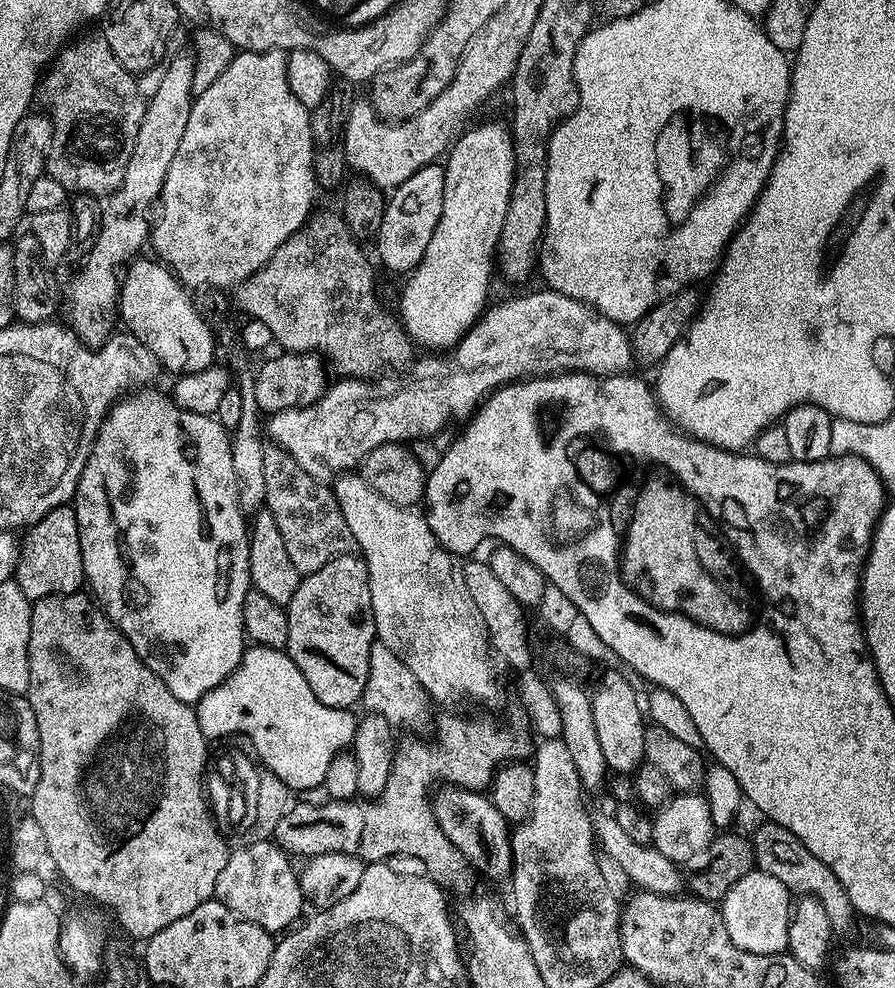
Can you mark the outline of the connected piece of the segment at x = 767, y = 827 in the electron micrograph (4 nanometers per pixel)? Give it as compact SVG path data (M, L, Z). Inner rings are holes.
M771 822L760 823L764 824L758 825L756 833L751 833L750 836L756 868L778 878L778 882L786 885L789 892L793 894L816 896L818 902L822 902L822 907L826 910L826 918L830 918L833 933L840 934L840 932L846 931L852 924L854 909L842 882L838 882L838 878L834 878L834 870L830 870L830 866L826 866L826 862L814 858L814 854L810 854L810 850L806 850L806 846L802 846L800 839L794 834L790 834L790 830Z

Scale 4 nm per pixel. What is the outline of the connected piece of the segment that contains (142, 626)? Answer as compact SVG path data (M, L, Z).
M144 386L131 393L132 400L121 398L112 405L108 417L96 435L96 444L90 458L86 458L79 486L76 490L74 507L78 518L80 545L82 546L82 566L84 578L91 595L95 597L104 613L122 630L122 634L134 646L134 650L166 682L170 694L182 702L195 705L210 690L222 683L233 672L246 651L246 637L242 622L242 606L251 585L250 554L248 553L249 525L246 514L238 502L238 482L234 482L234 458L229 429L223 428L219 420L211 416L194 414L182 410L167 391L159 392L156 386Z

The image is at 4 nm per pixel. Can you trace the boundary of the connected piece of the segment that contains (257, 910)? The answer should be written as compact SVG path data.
M272 840L239 847L229 851L226 866L222 866L222 874L218 874L215 899L222 901L235 916L254 922L267 932L280 934L291 929L301 919L300 911L306 908L306 901L289 853Z

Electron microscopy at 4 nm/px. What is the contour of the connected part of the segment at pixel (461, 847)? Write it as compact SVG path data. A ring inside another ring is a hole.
M444 782L431 793L430 799L432 813L435 814L440 829L446 834L446 838L450 838L450 842L456 844L456 849L473 869L479 870L485 864L492 876L509 875L513 865L510 825L502 818L502 814L498 814L491 799L483 791L459 788L457 784Z

